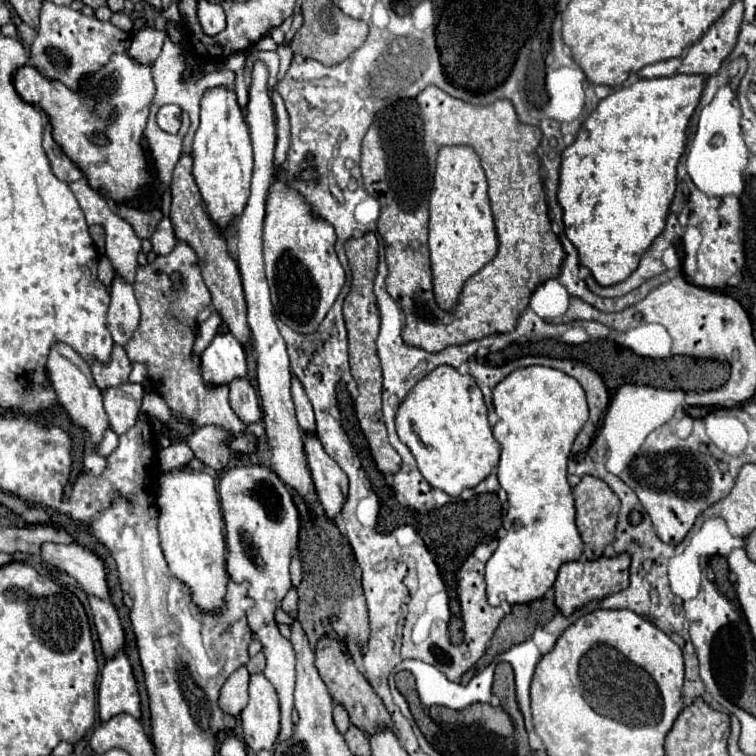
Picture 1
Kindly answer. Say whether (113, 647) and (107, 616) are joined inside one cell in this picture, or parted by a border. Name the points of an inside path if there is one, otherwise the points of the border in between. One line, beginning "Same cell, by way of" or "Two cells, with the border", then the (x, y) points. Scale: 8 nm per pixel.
Same cell, by way of (114, 633)

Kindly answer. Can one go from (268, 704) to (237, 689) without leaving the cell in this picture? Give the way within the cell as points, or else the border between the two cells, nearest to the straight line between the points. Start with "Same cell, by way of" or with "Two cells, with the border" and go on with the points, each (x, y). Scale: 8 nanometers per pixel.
Two cells, with the border (240, 716), (241, 711), (243, 711), (243, 709), (247, 706), (248, 703), (248, 686), (250, 681), (250, 675)

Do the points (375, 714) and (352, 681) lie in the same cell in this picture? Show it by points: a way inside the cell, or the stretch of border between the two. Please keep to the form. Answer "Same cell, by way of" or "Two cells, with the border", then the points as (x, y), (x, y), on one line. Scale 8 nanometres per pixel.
Same cell, by way of (364, 695)

